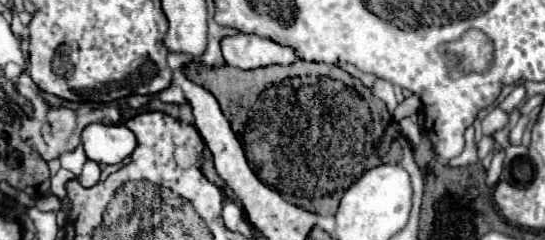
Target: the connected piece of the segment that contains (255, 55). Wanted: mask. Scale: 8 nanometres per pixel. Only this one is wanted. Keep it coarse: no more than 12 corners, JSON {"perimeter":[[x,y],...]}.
{"perimeter":[[225,36],[221,52],[241,70],[293,64],[297,54],[269,38]]}

